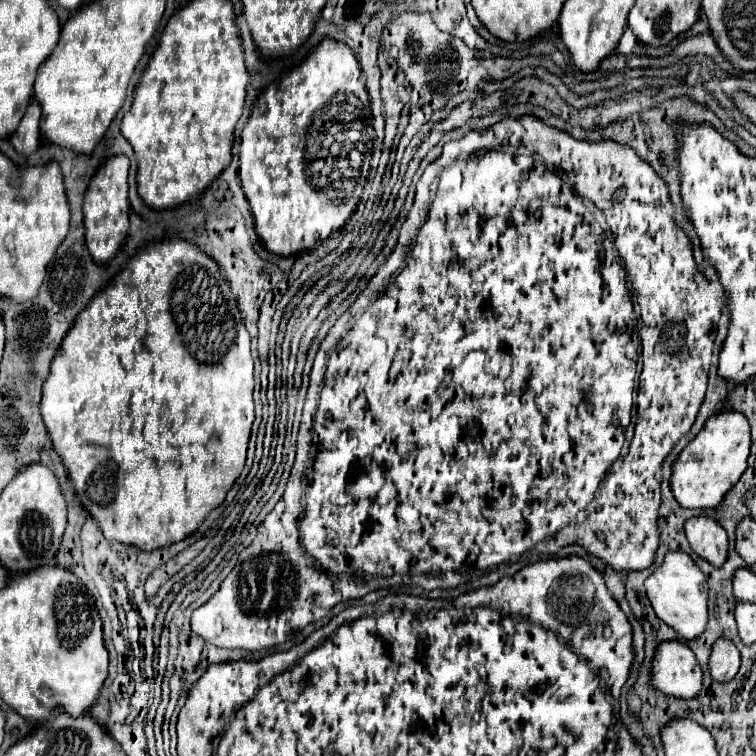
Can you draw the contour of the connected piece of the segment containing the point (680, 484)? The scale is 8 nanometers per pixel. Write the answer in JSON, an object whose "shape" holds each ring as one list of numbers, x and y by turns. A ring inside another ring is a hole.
{"shape":[[723,410,713,414,703,430,683,448,671,466,671,492,683,508,717,508,727,490,747,468,751,446,749,424,741,412]]}

